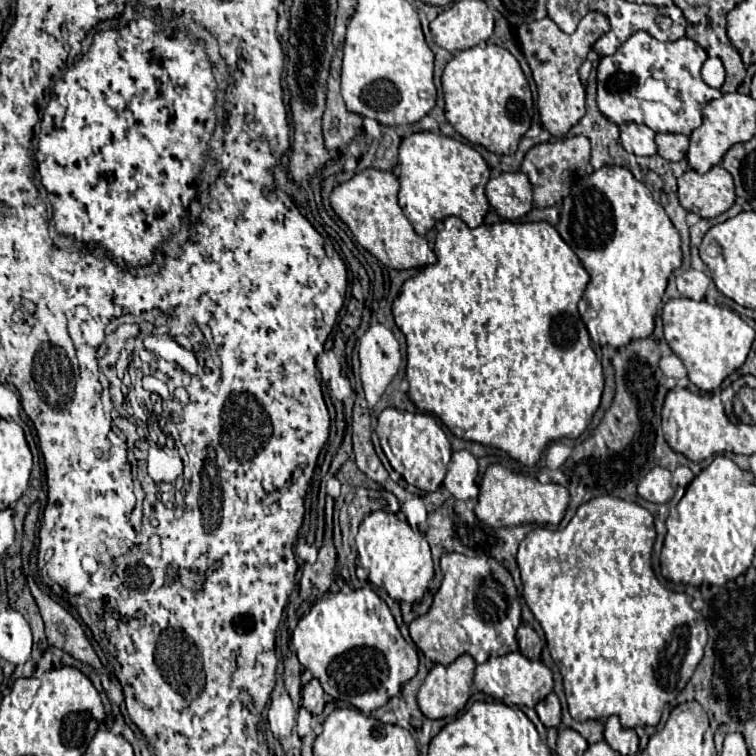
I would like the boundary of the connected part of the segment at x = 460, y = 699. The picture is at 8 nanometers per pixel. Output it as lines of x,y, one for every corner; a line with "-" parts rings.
461,655
449,665
435,665
417,693
423,715
429,719
457,715
471,697
475,665
471,655

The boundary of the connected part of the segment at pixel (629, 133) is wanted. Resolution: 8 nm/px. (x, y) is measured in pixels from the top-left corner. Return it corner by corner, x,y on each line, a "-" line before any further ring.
627,123
621,127
621,143
629,153
651,157
657,153
655,145
655,131
651,131
647,125

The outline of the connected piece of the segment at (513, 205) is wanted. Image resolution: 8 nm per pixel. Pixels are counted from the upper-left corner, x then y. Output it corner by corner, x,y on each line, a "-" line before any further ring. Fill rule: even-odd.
521,171
501,173
487,183
491,207
505,219
521,219
533,209
533,187

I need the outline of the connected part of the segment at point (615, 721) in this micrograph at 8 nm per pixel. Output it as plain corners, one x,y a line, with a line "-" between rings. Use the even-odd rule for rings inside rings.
609,717
605,723
605,741
611,745
613,751
621,755
633,755
639,745
639,737
635,729
625,729
619,723
619,717

